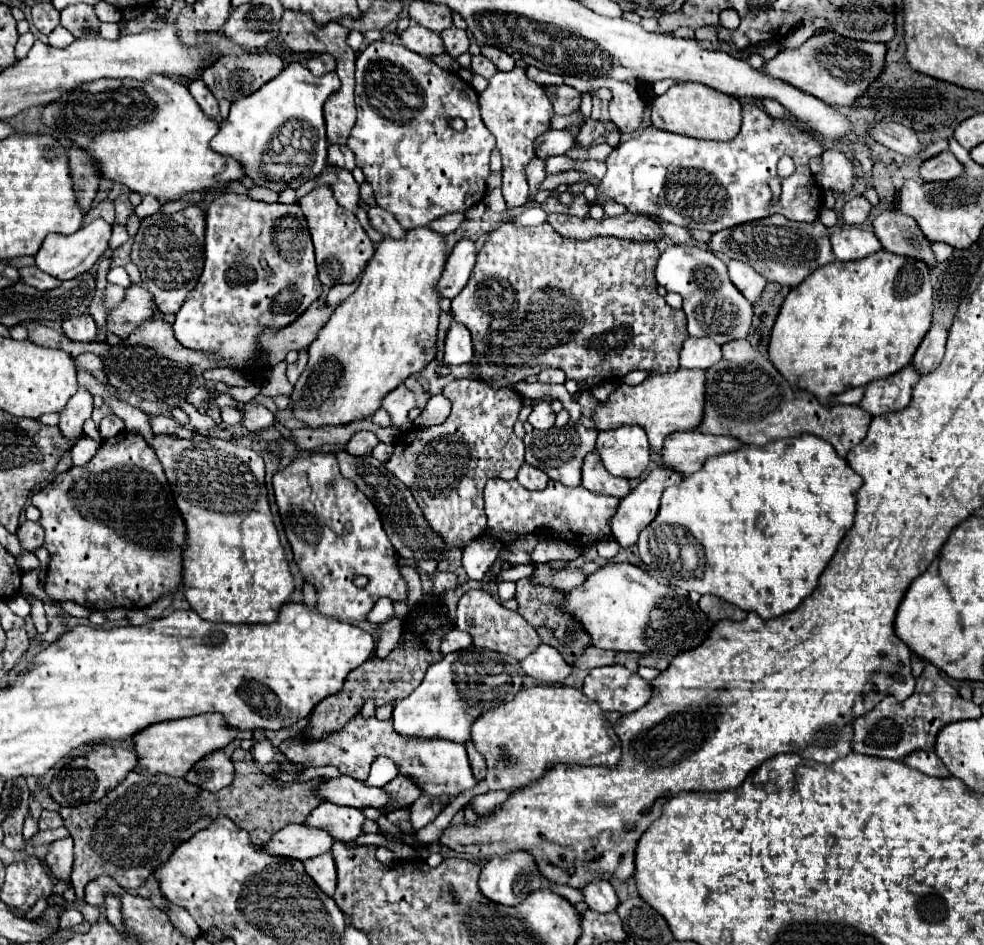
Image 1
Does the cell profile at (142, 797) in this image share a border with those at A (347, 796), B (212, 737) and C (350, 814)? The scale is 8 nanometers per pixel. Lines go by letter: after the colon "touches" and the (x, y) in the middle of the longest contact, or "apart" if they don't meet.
A: touches (318, 790)
B: touches (160, 773)
C: touches (312, 810)

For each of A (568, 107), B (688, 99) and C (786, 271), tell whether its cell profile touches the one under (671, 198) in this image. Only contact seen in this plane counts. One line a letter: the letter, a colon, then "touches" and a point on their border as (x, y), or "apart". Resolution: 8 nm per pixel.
A: apart
B: touches (703, 138)
C: touches (766, 216)

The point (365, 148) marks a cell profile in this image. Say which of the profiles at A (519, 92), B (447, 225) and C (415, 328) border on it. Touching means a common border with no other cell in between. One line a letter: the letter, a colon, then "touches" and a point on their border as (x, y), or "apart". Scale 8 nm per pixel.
A: touches (483, 121)
B: touches (445, 215)
C: touches (416, 226)

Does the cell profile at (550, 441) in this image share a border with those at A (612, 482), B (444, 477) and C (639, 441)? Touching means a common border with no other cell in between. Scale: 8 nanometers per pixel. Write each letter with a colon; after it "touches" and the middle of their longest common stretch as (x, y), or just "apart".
A: touches (582, 466)
B: touches (524, 449)
C: touches (595, 439)

